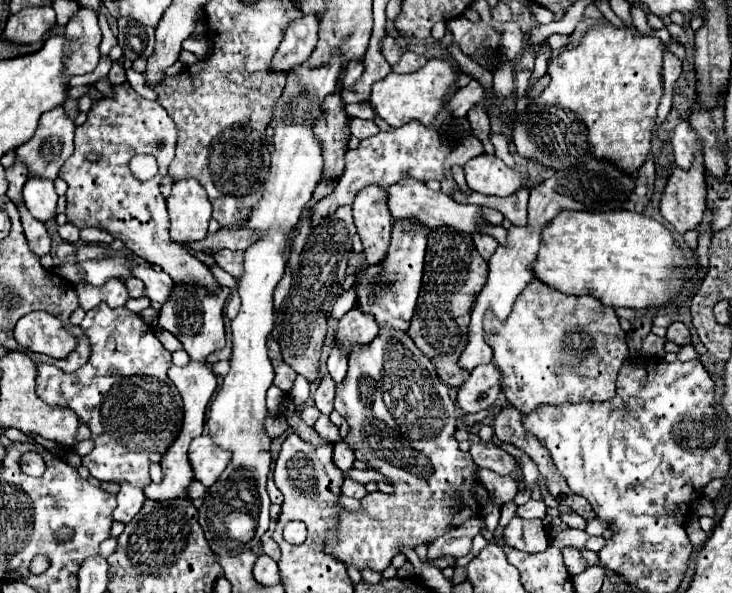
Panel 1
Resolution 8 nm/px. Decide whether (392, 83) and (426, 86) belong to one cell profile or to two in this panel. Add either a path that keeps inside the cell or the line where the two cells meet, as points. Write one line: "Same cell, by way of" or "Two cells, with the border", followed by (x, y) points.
Same cell, by way of (407, 89)

